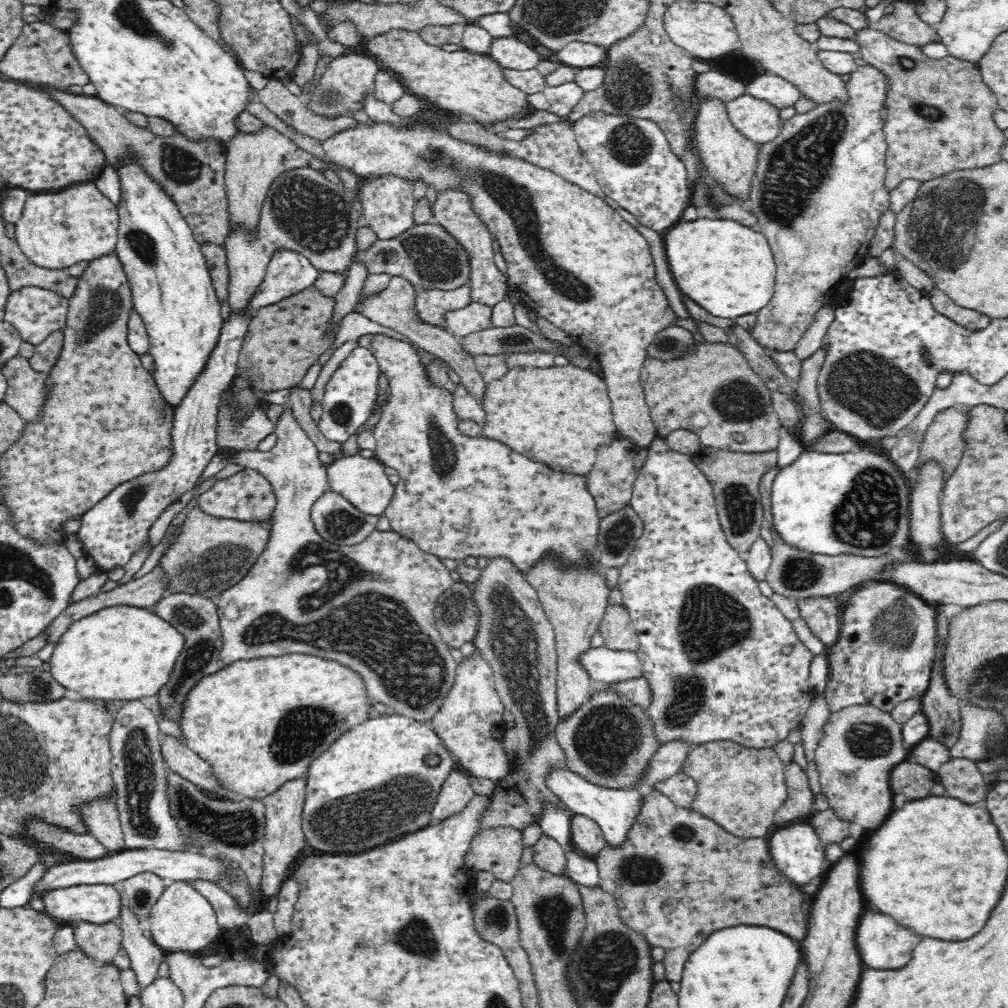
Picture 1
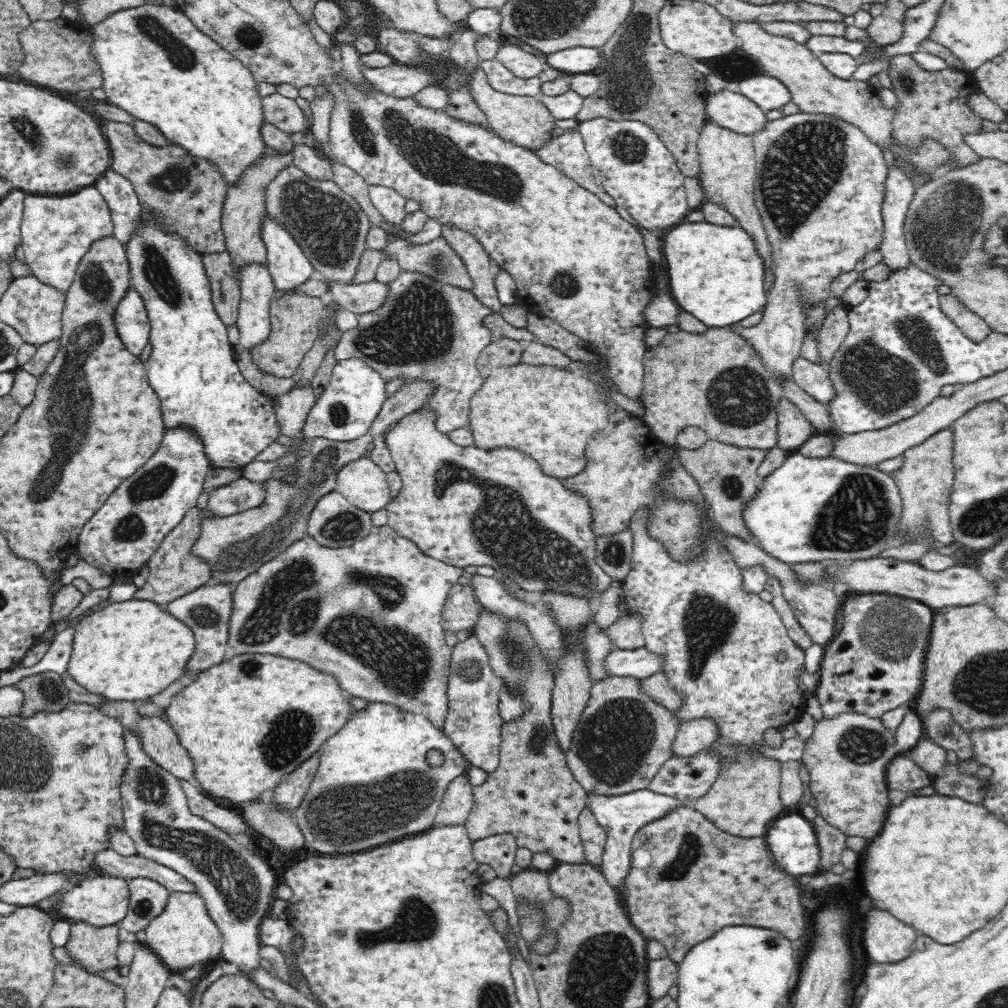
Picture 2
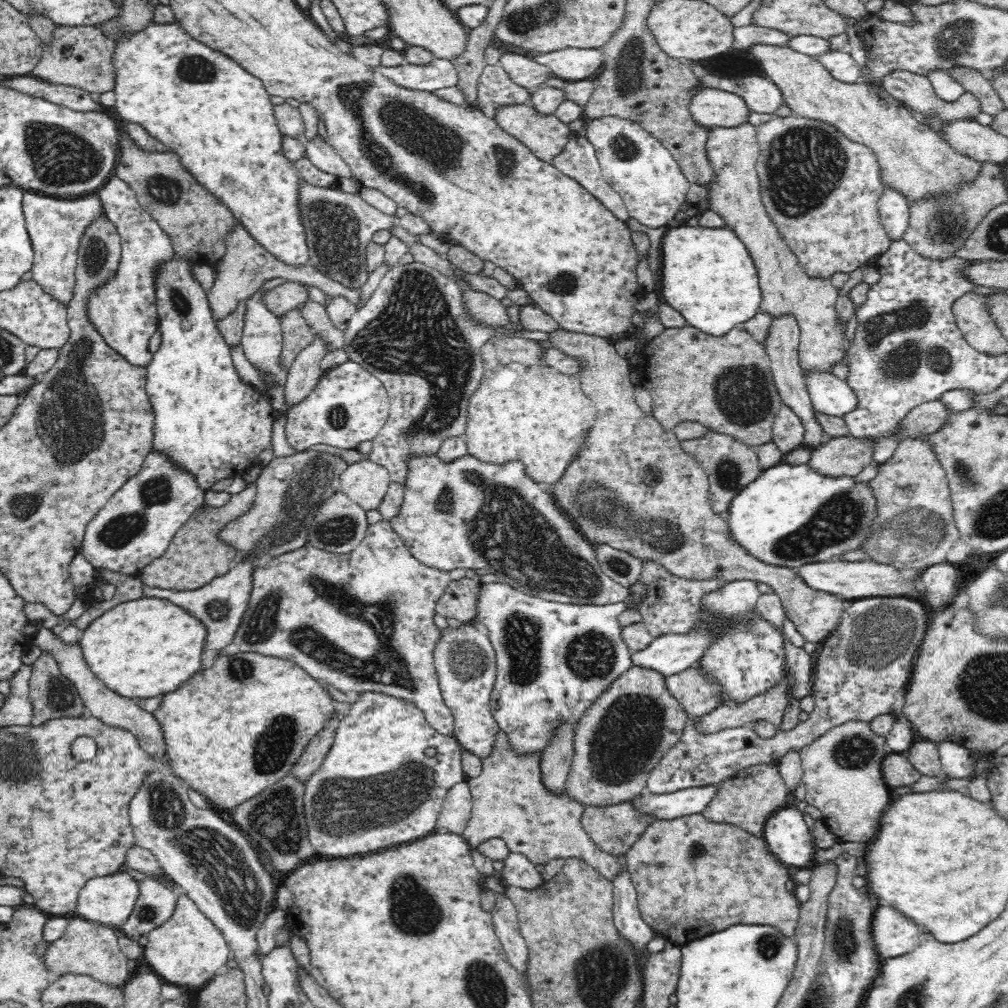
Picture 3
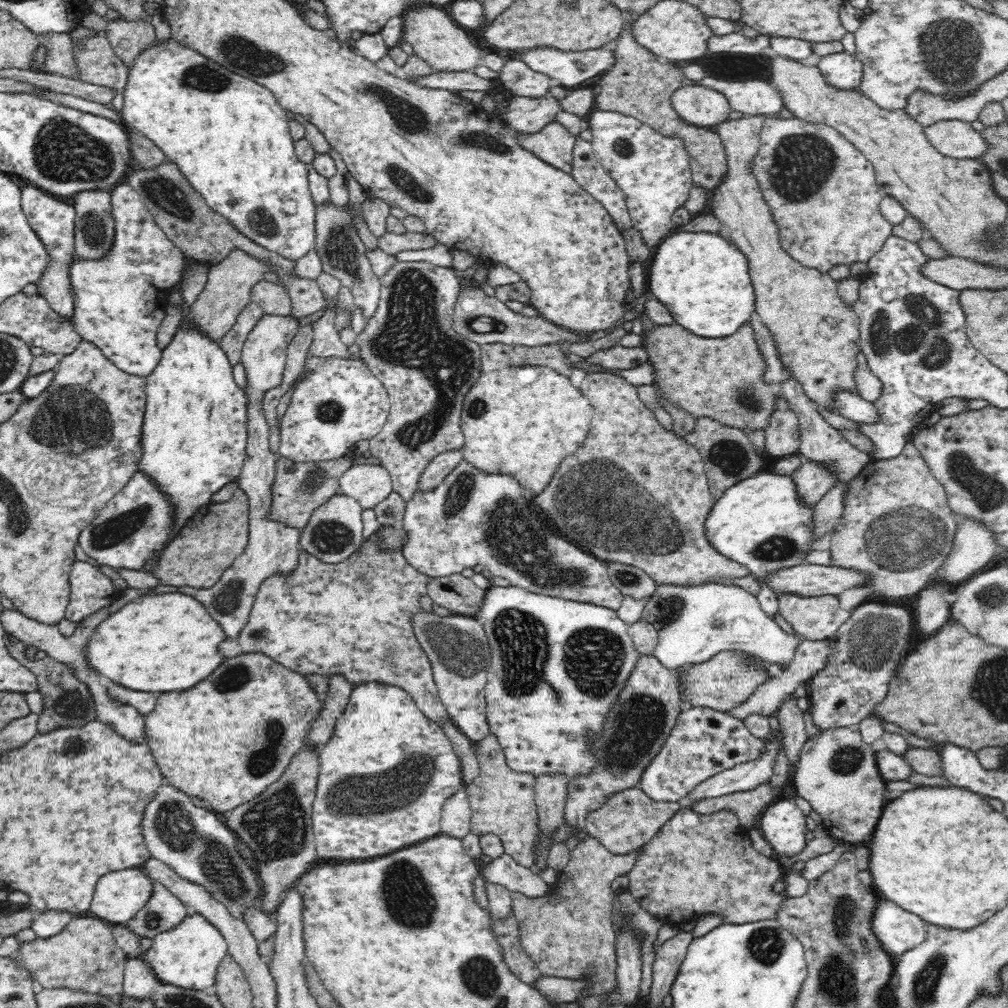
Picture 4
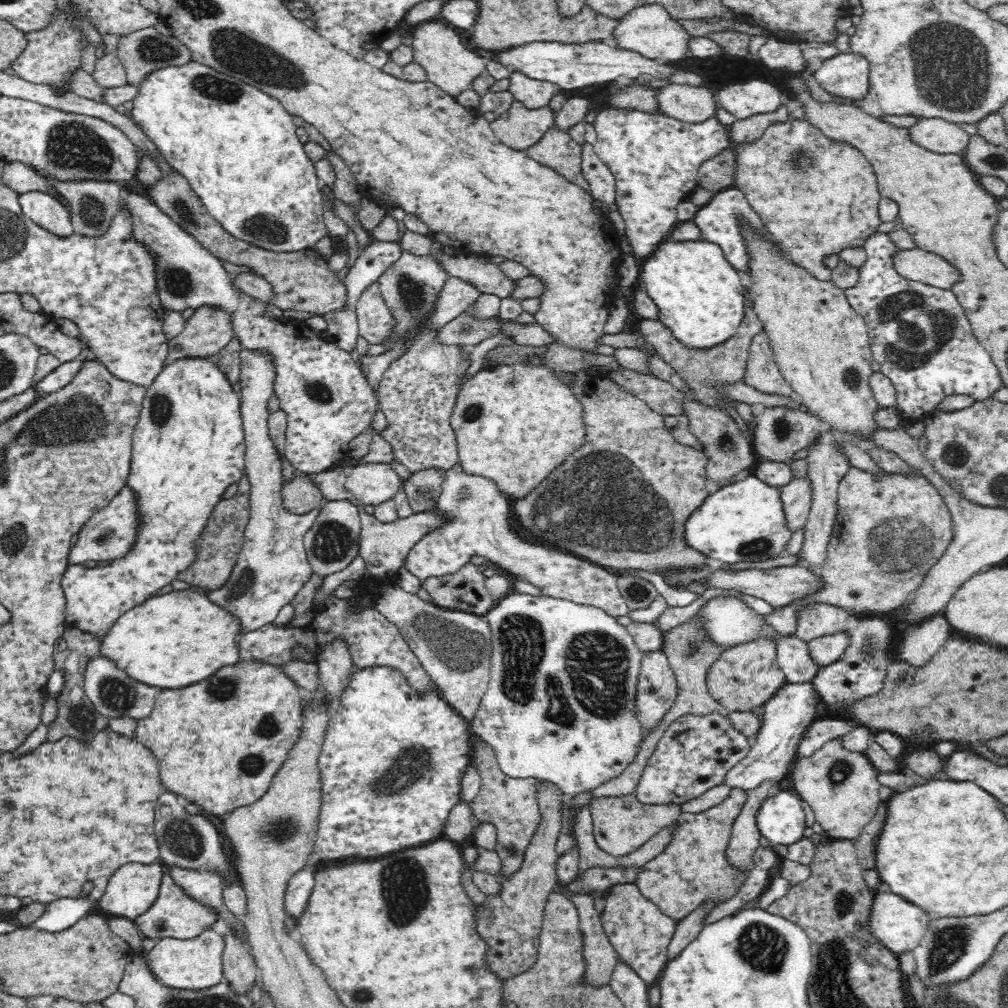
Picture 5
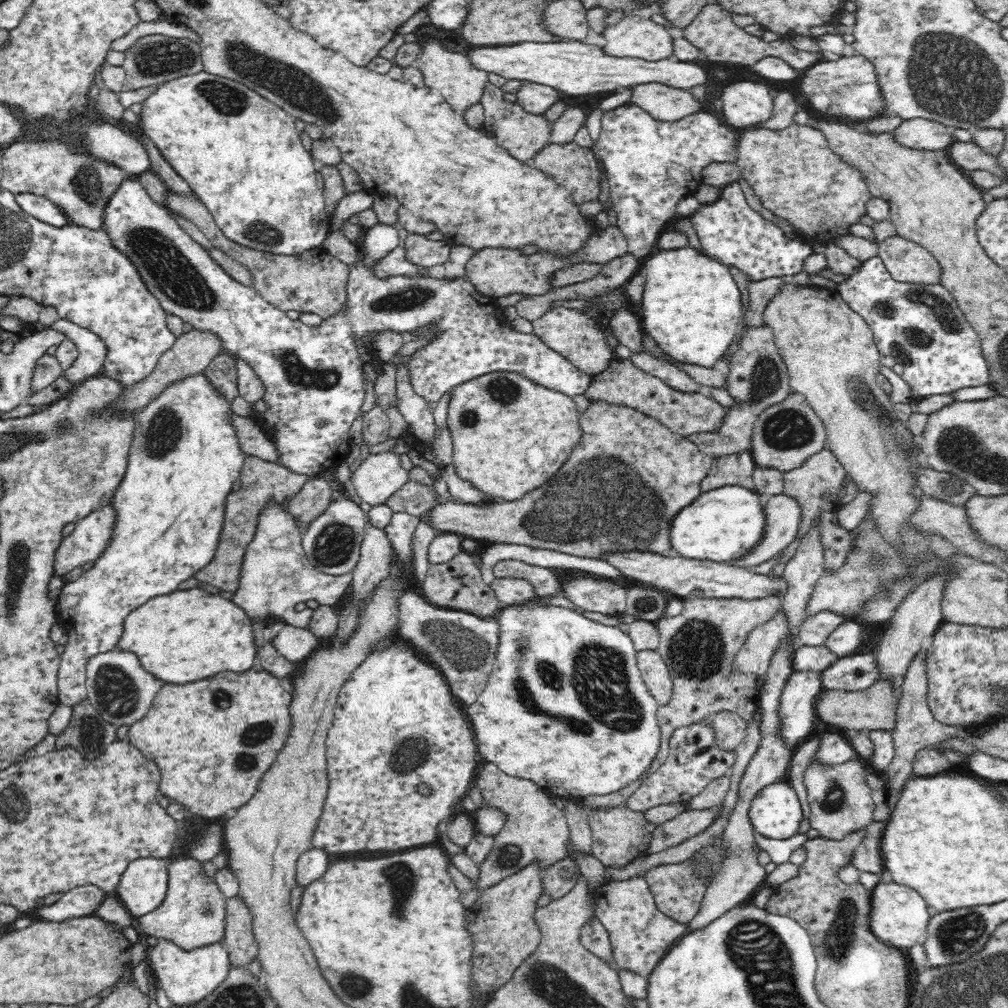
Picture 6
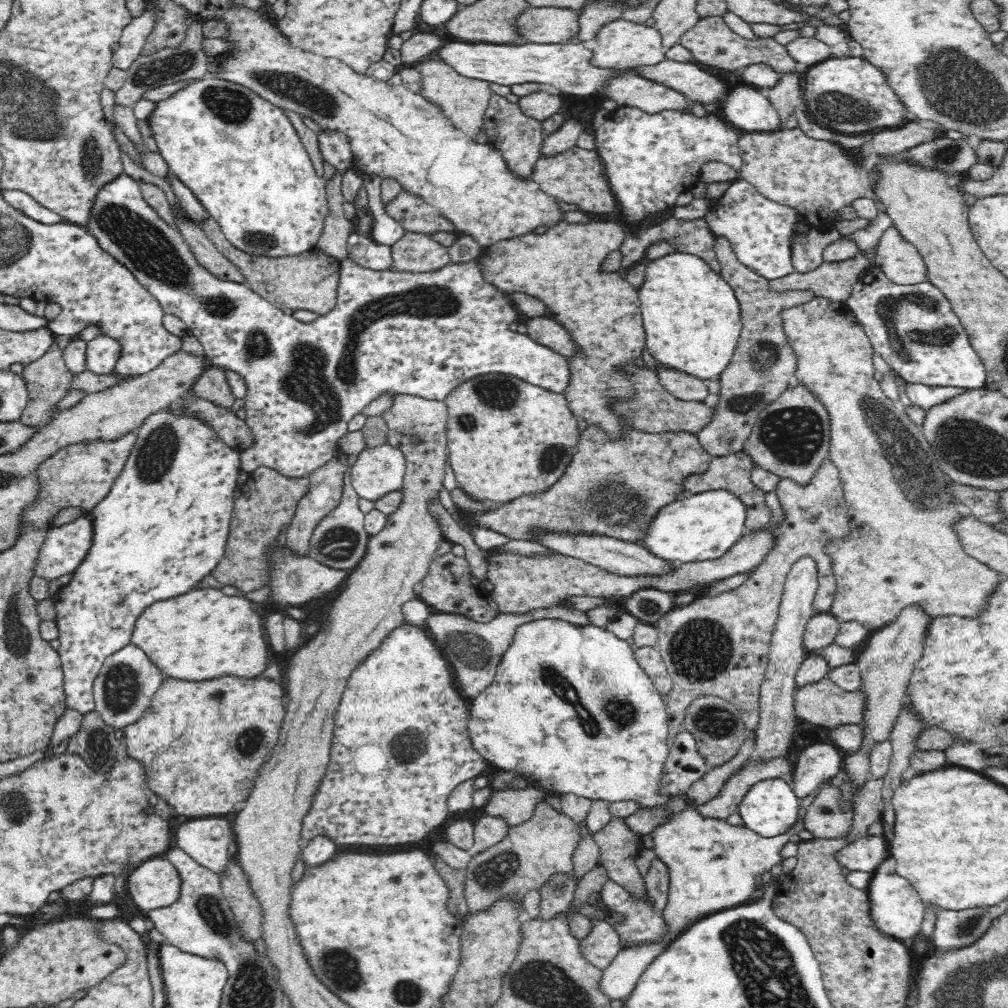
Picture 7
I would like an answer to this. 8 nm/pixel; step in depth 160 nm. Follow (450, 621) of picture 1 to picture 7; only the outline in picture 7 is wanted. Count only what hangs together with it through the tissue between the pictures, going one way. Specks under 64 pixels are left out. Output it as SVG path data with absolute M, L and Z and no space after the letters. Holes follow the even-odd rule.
M446 553L434 558L428 574L422 578L417 587L417 598L434 607L440 613L458 614L476 622L490 622L497 616L498 605L484 589L483 582L471 574L465 557Z

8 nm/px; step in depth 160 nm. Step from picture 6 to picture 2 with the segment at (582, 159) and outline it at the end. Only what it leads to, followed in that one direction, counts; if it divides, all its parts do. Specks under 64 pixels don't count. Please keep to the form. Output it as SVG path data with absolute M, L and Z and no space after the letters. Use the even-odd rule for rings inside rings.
M480 67L473 74L471 81L474 101L484 111L490 129L500 138L536 152L558 136L558 133L556 133L556 128L558 127L555 123L557 119L552 116L552 113L542 104L538 97L514 96L493 90Z

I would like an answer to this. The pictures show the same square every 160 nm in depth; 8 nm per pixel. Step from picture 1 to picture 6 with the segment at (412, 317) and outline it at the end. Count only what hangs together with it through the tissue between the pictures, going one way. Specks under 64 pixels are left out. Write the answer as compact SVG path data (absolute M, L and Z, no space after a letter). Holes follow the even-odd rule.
M193 329L192 331L181 334L174 341L174 344L165 352L162 353L156 368L140 382L134 382L130 386L125 386L122 394L106 408L96 408L94 415L101 417L103 410L106 409L112 417L129 417L130 415L138 414L145 406L148 406L167 386L173 385L178 381L188 377L202 375L205 368L214 360L217 360L222 354L222 347L218 337L214 337L212 333L206 333Z

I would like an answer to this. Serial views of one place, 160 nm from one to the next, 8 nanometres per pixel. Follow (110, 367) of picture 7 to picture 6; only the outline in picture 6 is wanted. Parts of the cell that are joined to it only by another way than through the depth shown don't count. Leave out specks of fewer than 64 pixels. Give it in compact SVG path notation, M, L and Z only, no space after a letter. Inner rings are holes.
M59 319L50 325L44 325L40 321L29 324L29 330L33 333L46 328L62 332L77 345L78 358L63 371L69 380L83 382L85 379L103 374L108 349L102 338L90 329L82 328L66 319Z

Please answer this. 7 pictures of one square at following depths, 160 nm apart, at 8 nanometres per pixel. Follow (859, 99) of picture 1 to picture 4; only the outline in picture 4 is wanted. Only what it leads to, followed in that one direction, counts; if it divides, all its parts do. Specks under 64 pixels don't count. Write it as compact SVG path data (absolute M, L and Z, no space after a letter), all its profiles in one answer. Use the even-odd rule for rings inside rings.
M768 116L760 133L760 148L752 158L750 173L760 186L779 228L780 245L805 267L828 273L832 266L868 262L891 236L892 225L879 210L886 195L879 184L873 164L835 128L812 124L799 118ZM792 377L788 378L787 381L777 387L777 392L789 404L789 408L798 415L801 436L798 454L806 462L816 462L824 466L829 474L833 474L835 478L832 487L848 483L852 478L861 474L862 470L872 462L870 454L861 452L851 446L842 432L826 422L826 419L819 412L818 404L802 393L802 385L798 385L798 381L792 379Z

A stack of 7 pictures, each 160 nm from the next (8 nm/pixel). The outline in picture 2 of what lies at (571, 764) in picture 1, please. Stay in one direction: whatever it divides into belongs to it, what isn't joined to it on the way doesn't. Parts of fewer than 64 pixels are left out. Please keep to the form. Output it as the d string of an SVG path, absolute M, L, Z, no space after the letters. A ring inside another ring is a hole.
M610 676L607 679L598 681L592 685L587 706L584 708L581 720L575 728L571 747L565 754L566 765L568 765L570 773L572 773L572 777L582 785L582 788L587 792L587 794L596 793L596 795L602 796L618 796L648 789L650 781L654 778L656 772L658 772L660 765L671 757L671 746L673 745L673 740L676 738L676 733L678 732L682 722L676 718L676 714L674 712L668 710L668 708L662 707L661 704L658 704L654 699L651 699L645 692L643 692L641 689L642 681L642 678L636 678L635 676Z

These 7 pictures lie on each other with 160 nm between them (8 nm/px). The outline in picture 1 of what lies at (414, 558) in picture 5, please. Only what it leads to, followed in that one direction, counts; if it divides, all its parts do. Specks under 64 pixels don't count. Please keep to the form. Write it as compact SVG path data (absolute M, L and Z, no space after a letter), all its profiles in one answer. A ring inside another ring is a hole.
M377 333L372 337L371 352L377 358L381 372L388 377L389 392L391 393L389 404L384 407L381 419L372 432L377 441L377 450L374 457L384 466L396 470L401 478L401 481L395 484L395 492L390 505L383 512L384 516L388 517L392 529L403 537L413 540L422 550L440 559L449 558L462 563L462 560L468 558L468 556L473 556L476 559L484 557L490 560L506 558L508 562L514 564L514 567L523 576L526 576L538 562L541 560L544 562L546 557L548 559L556 559L563 570L600 570L596 560L598 555L597 538L601 518L598 514L595 499L589 494L589 490L586 489L584 476L570 476L568 473L554 471L546 464L538 463L528 459L525 455L510 450L502 442L496 442L488 438L469 438L461 434L458 431L457 424L459 422L456 421L456 413L454 413L454 407L452 407L450 387L436 387L436 385L430 383L430 379L424 373L425 367L420 364L421 356L416 353L416 350L410 344Z

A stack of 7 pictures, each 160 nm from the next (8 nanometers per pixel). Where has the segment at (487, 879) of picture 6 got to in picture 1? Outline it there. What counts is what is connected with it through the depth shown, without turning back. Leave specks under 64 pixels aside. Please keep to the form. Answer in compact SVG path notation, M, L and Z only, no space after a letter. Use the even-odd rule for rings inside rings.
M497 558L481 572L482 577L471 585L479 608L478 632L473 644L490 663L497 693L504 709L513 714L514 724L505 725L501 740L510 772L496 782L494 792L488 796L478 832L498 827L523 831L539 824L546 805L574 816L547 785L547 778L554 769L568 769L565 752L556 736L559 718L555 634L536 590L512 562Z

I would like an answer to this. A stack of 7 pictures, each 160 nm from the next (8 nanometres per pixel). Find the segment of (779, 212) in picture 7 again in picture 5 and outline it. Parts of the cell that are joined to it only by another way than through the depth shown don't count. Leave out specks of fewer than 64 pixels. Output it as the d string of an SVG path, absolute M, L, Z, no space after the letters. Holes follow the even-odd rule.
M736 186L728 187L724 190L714 192L714 196L705 205L699 208L698 212L692 219L699 228L701 238L704 241L713 242L720 246L726 261L730 263L738 272L749 274L750 253L747 247L747 242L744 239L744 230L755 232L755 236L768 241L770 246L774 245L782 255L783 248L780 243L774 239L774 235L768 232L765 227L765 222L760 218L760 215L749 205L747 198L741 190Z

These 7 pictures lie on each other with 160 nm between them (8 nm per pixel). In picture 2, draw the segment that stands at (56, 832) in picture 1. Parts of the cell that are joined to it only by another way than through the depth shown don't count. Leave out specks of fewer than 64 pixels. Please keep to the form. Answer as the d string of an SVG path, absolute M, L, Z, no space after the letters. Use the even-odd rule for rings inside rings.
M114 849L103 850L95 858L97 868L104 874L123 879L149 878L173 892L192 892L194 885L180 873L142 855L124 856Z

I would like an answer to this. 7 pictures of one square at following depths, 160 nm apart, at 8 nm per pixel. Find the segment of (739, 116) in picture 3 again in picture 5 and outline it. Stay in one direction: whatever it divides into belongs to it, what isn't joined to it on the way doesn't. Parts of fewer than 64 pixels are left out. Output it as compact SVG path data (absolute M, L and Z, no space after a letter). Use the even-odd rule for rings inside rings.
M678 82L656 90L658 110L667 117L697 123L716 115L718 104L714 92L686 89Z

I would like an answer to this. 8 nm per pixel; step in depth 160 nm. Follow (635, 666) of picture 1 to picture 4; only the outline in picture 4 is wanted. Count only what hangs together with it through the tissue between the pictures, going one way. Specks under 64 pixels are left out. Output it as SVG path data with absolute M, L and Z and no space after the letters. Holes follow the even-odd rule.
M725 581L692 585L691 587L659 584L655 594L664 599L669 596L679 596L683 600L683 608L678 618L658 631L658 644L653 654L661 660L666 668L675 670L684 664L695 665L710 660L716 653L734 650L753 654L769 664L778 664L783 671L795 657L794 653L802 639L796 634L786 633L774 619L762 610L757 597L738 586L727 585Z

